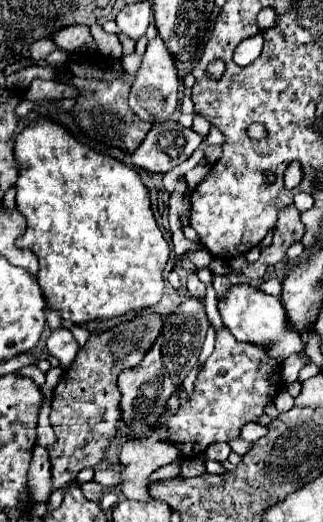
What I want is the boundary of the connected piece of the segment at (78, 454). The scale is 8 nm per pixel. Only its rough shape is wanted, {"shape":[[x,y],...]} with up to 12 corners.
{"shape":[[141,309],[91,333],[51,401],[53,491],[103,463],[117,377],[163,333]]}

